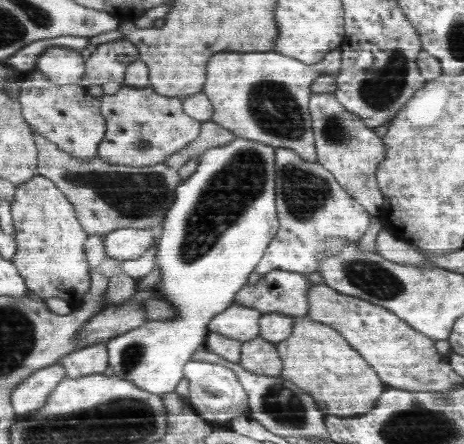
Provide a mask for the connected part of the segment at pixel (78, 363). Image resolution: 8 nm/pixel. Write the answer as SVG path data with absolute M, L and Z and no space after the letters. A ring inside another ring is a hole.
M99 343L89 348L81 348L59 361L68 368L69 378L101 374L108 367L108 345Z

